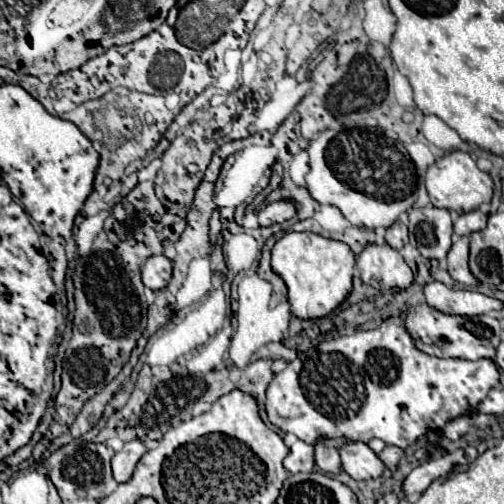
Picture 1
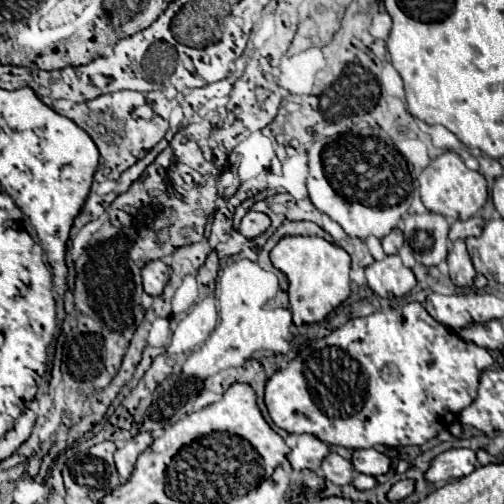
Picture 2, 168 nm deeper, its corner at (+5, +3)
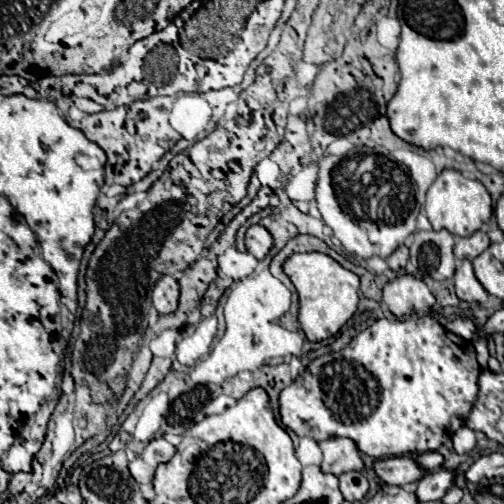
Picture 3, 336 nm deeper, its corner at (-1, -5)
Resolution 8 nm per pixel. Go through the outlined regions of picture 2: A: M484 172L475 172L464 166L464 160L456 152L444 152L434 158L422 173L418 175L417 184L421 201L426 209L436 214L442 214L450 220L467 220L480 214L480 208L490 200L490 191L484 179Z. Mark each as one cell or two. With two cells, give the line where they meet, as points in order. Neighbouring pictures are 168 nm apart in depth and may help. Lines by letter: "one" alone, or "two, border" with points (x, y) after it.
A: one

